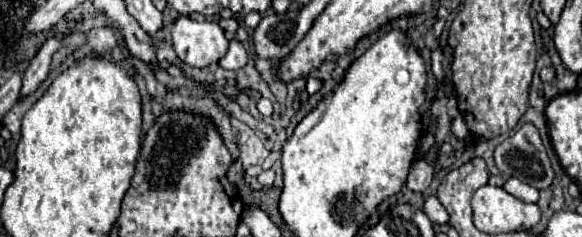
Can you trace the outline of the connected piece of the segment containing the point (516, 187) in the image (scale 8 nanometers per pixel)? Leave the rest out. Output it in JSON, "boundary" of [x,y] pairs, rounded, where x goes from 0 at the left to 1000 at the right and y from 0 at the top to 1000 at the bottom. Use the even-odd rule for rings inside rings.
{"boundary":[[[875,751],[875,759],[864,776],[864,793],[868,793],[875,819],[881,819],[885,835],[899,844],[899,852],[923,852],[923,844],[926,844],[926,810],[923,810],[916,785],[909,785],[909,776],[902,776],[902,768],[888,759],[888,751]]]}

